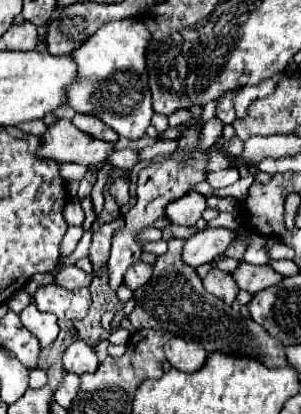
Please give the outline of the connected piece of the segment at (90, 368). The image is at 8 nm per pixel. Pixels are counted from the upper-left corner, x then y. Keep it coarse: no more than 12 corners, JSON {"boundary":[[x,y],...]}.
{"boundary":[[77,340],[65,350],[67,372],[81,376],[99,366],[95,348]]}

